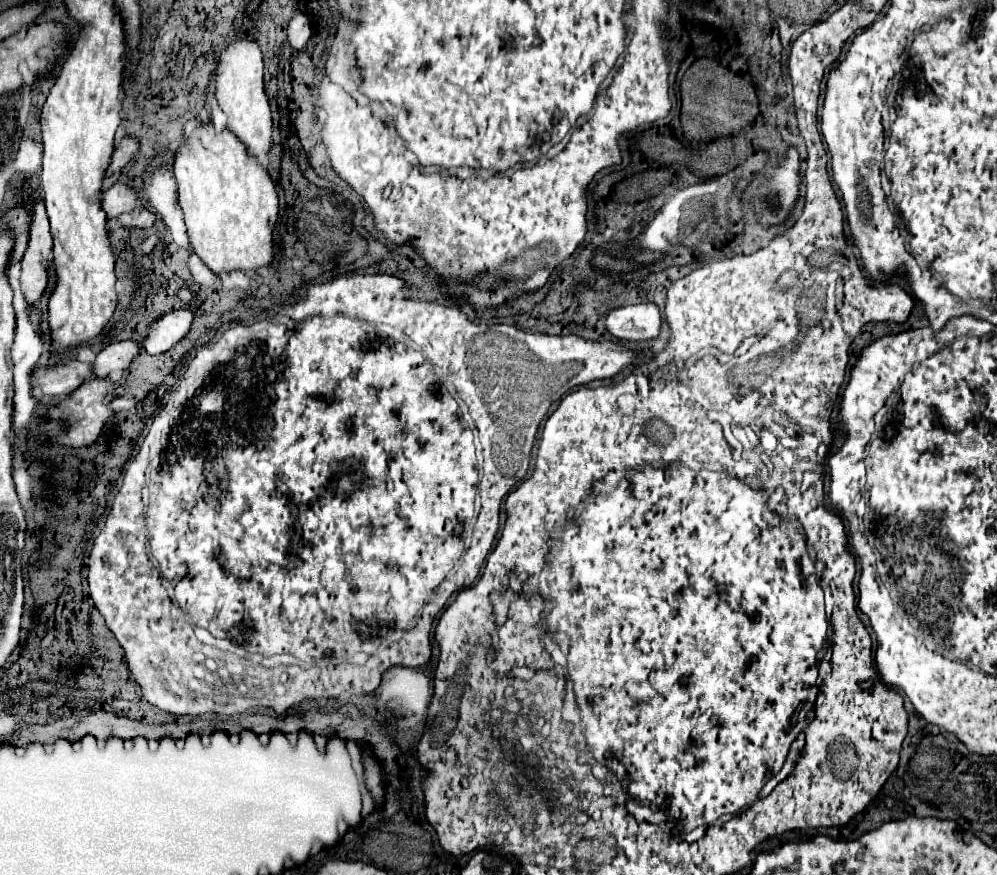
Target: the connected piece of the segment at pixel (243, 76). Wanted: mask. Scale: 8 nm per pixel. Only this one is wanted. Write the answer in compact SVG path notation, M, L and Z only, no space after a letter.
M238 39L230 43L218 55L218 67L214 73L216 101L228 119L228 129L256 155L262 165L268 163L268 151L272 147L272 111L264 93L262 51L254 39Z

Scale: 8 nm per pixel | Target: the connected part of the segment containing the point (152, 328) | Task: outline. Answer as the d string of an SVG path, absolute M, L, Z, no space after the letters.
M176 309L160 315L156 321L148 325L146 337L142 341L144 349L150 355L160 355L174 347L180 339L186 337L190 325L192 325L194 313L188 309Z

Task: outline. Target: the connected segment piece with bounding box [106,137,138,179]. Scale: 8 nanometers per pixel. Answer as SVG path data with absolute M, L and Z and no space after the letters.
M122 137L122 139L118 139L116 147L112 151L112 157L110 157L110 165L106 169L106 177L110 179L112 175L118 175L120 169L134 159L136 151L138 151L138 141L134 137Z

